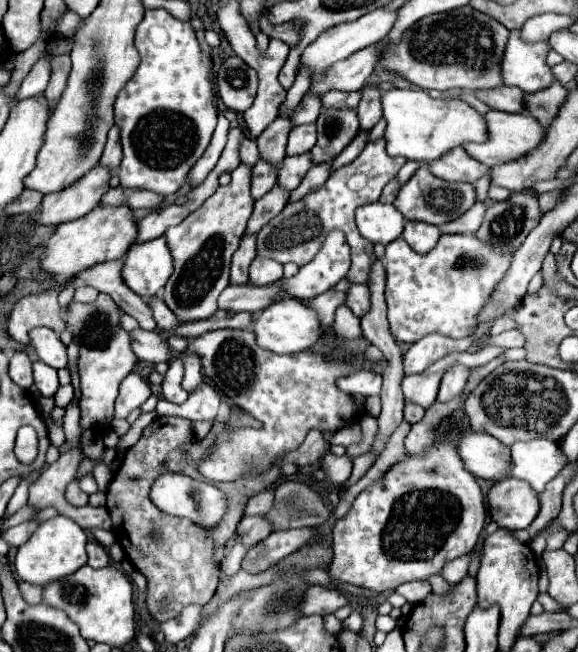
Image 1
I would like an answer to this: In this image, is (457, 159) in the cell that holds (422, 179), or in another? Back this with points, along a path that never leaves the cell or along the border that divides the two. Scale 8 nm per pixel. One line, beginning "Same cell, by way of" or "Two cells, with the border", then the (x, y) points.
Two cells, with the border (421, 166), (427, 167), (432, 175), (444, 181), (476, 184)

